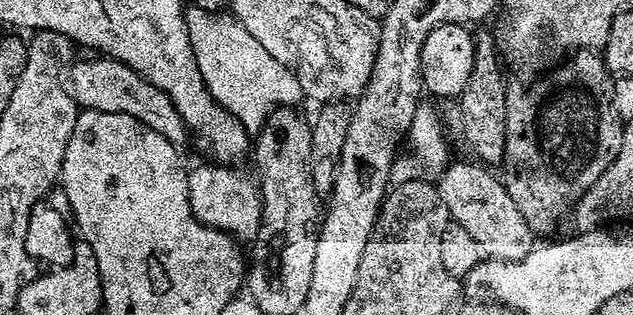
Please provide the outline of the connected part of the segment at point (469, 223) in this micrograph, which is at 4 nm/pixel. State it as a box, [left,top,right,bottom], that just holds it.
[436,161,536,261]

